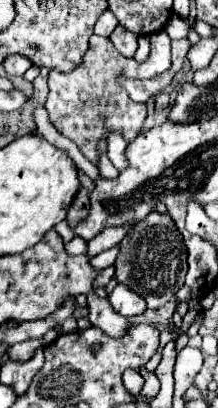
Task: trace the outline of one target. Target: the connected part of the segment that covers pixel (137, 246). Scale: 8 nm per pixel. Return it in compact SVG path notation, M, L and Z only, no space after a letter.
M158 211L148 213L142 221L138 221L138 225L132 225L118 247L120 253L114 263L114 277L120 285L126 285L128 289L144 297L148 309L160 309L164 303L174 299L174 293L184 285L188 263L186 245L170 215L162 215Z

